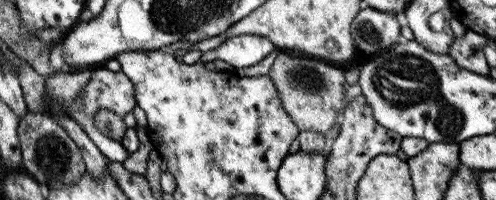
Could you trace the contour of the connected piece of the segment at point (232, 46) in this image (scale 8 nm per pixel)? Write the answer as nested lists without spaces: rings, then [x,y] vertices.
[[[255,34],[236,35],[227,38],[217,49],[201,55],[198,63],[206,64],[221,60],[230,64],[233,69],[252,67],[265,59],[276,48],[270,39]]]

